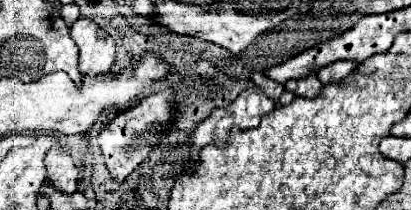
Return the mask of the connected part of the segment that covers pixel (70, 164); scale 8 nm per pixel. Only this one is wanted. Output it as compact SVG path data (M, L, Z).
M53 145L45 157L47 167L47 183L51 183L61 193L75 193L77 191L77 163L75 159L61 147Z

